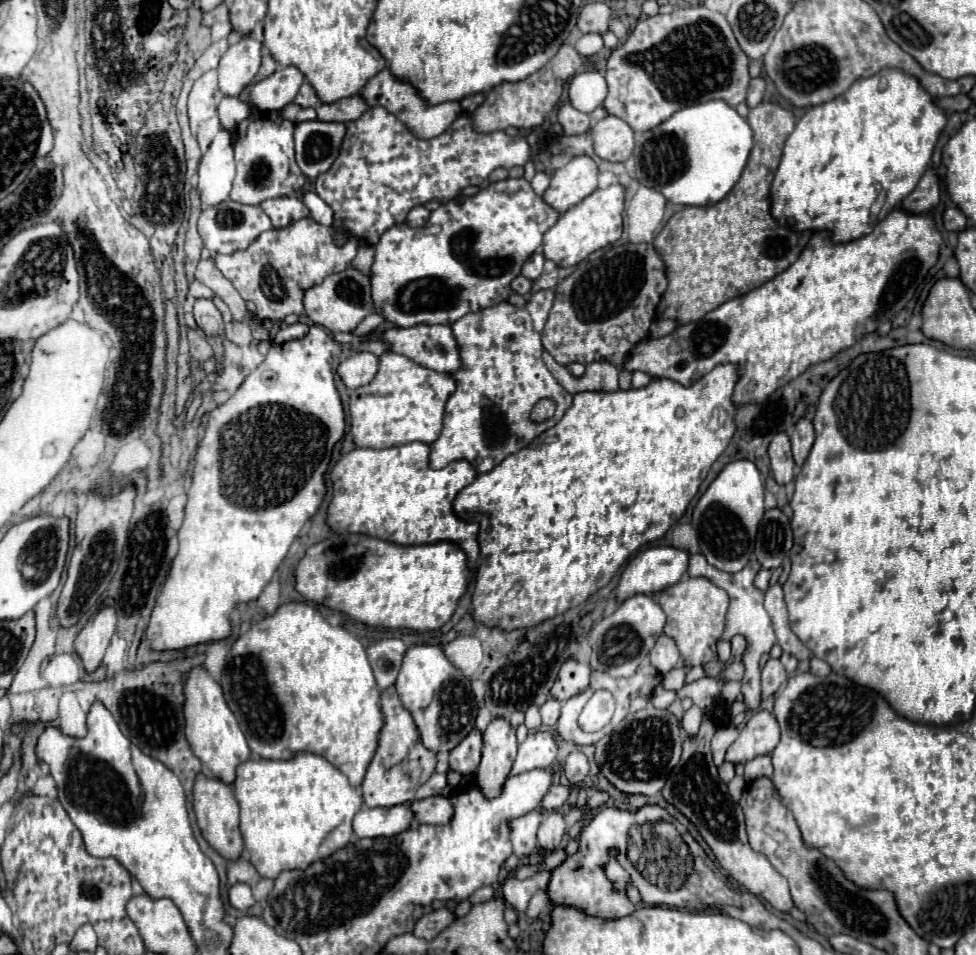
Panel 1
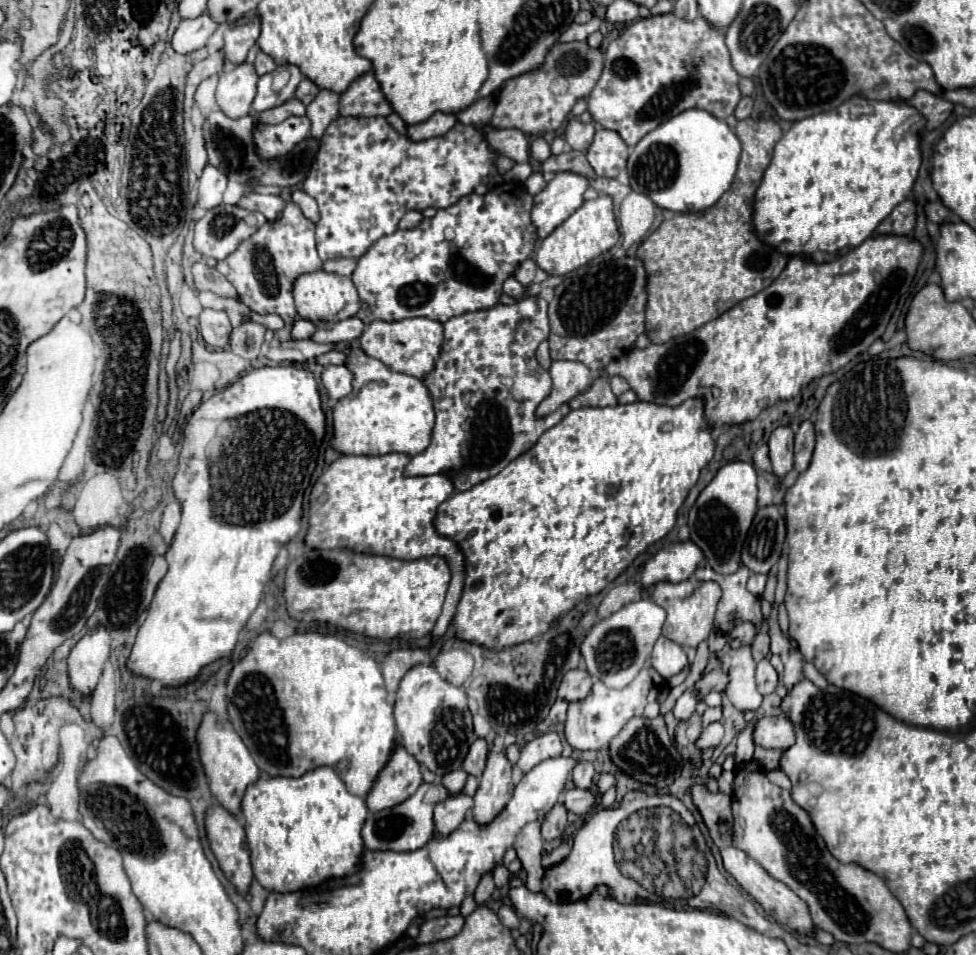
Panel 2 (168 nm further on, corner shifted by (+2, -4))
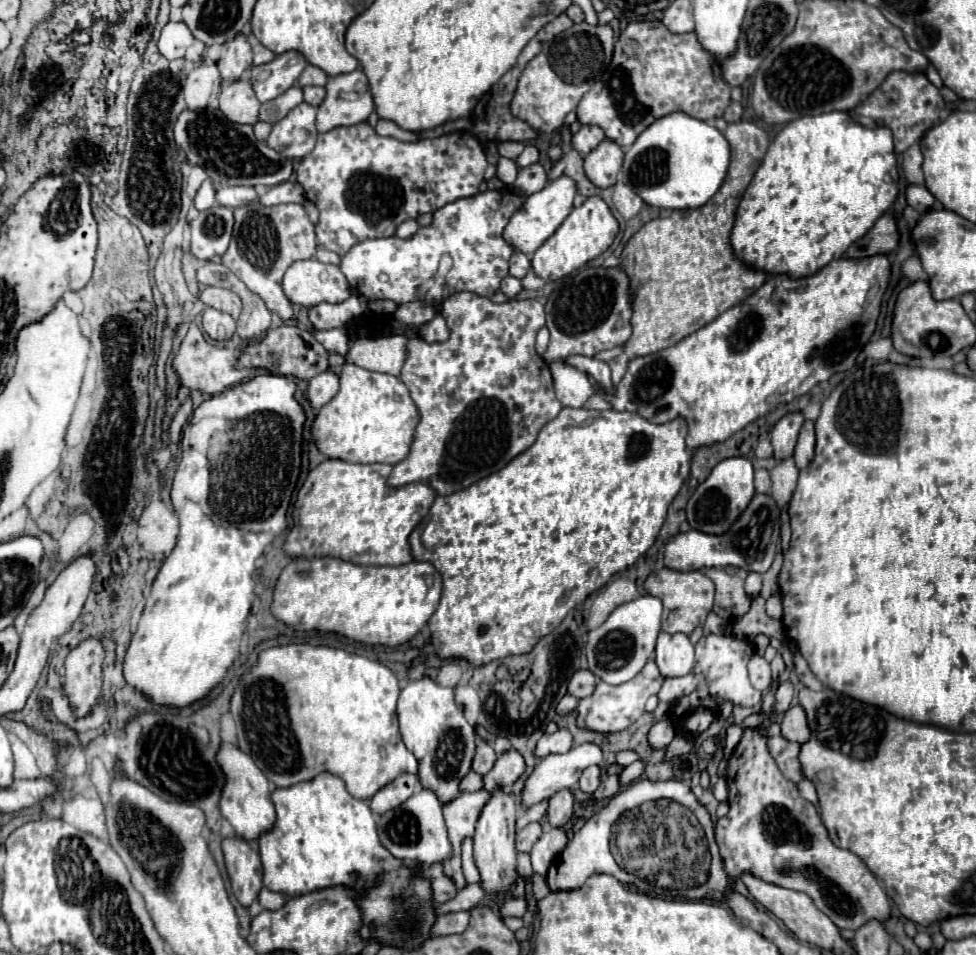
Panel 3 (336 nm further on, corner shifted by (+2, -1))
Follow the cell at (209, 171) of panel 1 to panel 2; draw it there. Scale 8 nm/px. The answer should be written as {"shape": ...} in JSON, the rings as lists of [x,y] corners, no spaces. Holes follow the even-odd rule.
{"shape":[[[207,164],[199,178],[199,206],[205,210],[219,206],[225,188],[227,188],[227,176],[223,176],[219,168]]]}

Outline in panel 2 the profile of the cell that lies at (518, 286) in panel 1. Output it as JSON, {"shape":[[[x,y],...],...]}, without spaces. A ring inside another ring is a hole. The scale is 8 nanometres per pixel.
{"shape":[[[509,278],[509,280],[503,284],[503,292],[509,294],[511,298],[517,298],[517,300],[519,300],[519,298],[525,294],[525,288],[523,288],[515,278]]]}

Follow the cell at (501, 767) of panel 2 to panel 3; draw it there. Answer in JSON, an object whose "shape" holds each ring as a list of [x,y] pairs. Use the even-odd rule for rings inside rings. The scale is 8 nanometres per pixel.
{"shape":[[[495,791],[489,803],[483,807],[481,817],[475,827],[475,849],[473,849],[473,861],[481,875],[481,887],[489,897],[495,897],[497,893],[509,893],[509,889],[517,881],[517,849],[515,849],[515,821],[517,821],[517,801],[513,795],[505,795],[501,791]]]}

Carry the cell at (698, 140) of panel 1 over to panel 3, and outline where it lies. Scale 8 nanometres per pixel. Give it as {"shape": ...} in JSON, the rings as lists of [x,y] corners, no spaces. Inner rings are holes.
{"shape":[[[671,113],[649,125],[625,153],[623,183],[635,189],[647,205],[661,209],[697,209],[721,187],[729,157],[729,143],[713,125],[685,113]]]}

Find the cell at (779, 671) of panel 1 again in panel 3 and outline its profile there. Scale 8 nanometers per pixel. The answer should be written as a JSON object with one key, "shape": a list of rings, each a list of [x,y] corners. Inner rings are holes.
{"shape":[[[753,655],[749,661],[749,681],[759,691],[771,687],[771,665],[761,655]]]}

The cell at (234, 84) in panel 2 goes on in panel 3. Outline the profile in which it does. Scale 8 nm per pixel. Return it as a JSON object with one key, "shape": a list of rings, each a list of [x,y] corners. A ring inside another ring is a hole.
{"shape":[[[233,81],[223,85],[219,109],[231,123],[239,125],[255,125],[259,121],[259,107],[251,83],[249,81]]]}

